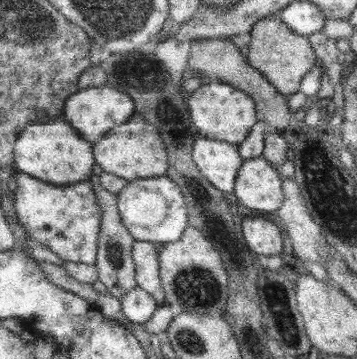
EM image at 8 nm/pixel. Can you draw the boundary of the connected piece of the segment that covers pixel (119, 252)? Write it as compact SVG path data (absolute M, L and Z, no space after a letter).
M93 175L91 179L94 188L96 188L96 194L100 196L99 203L102 203L103 206L102 231L99 235L99 255L95 265L98 281L105 285L107 292L120 299L129 291L139 287L139 282L136 279L135 259L133 258L133 247L136 239L124 225L123 216L119 212L119 195L114 195L114 193L104 189L103 184L100 183L100 176Z

